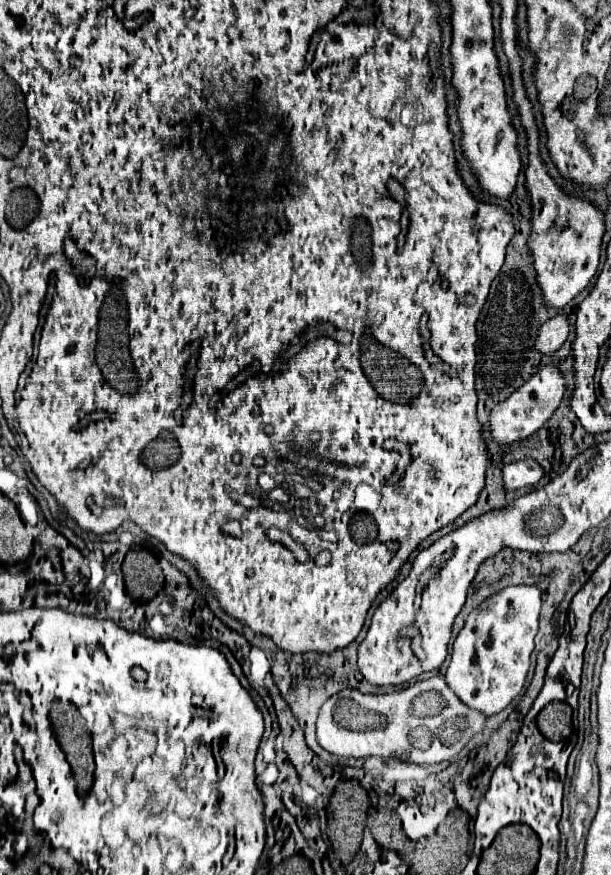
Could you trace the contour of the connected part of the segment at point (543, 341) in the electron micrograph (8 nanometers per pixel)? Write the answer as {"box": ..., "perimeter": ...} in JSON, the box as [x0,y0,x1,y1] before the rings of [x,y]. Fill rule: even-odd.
{"box":[534,314,568,354],"perimeter":[[[558,314],[550,318],[546,324],[542,324],[542,328],[538,330],[534,350],[540,354],[552,354],[564,344],[566,338],[568,338],[568,322],[564,316]]]}

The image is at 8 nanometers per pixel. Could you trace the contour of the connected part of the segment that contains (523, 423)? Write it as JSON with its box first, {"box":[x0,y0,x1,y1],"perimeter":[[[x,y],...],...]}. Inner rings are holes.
{"box":[490,366,564,446],"perimeter":[[[552,366],[542,368],[518,392],[514,392],[514,396],[510,396],[508,400],[504,400],[492,408],[492,412],[490,412],[492,440],[498,442],[500,446],[510,446],[518,440],[532,436],[536,430],[540,430],[544,426],[544,422],[548,422],[548,418],[560,406],[562,394],[564,394],[564,378],[562,378],[560,370],[552,368]]]}

